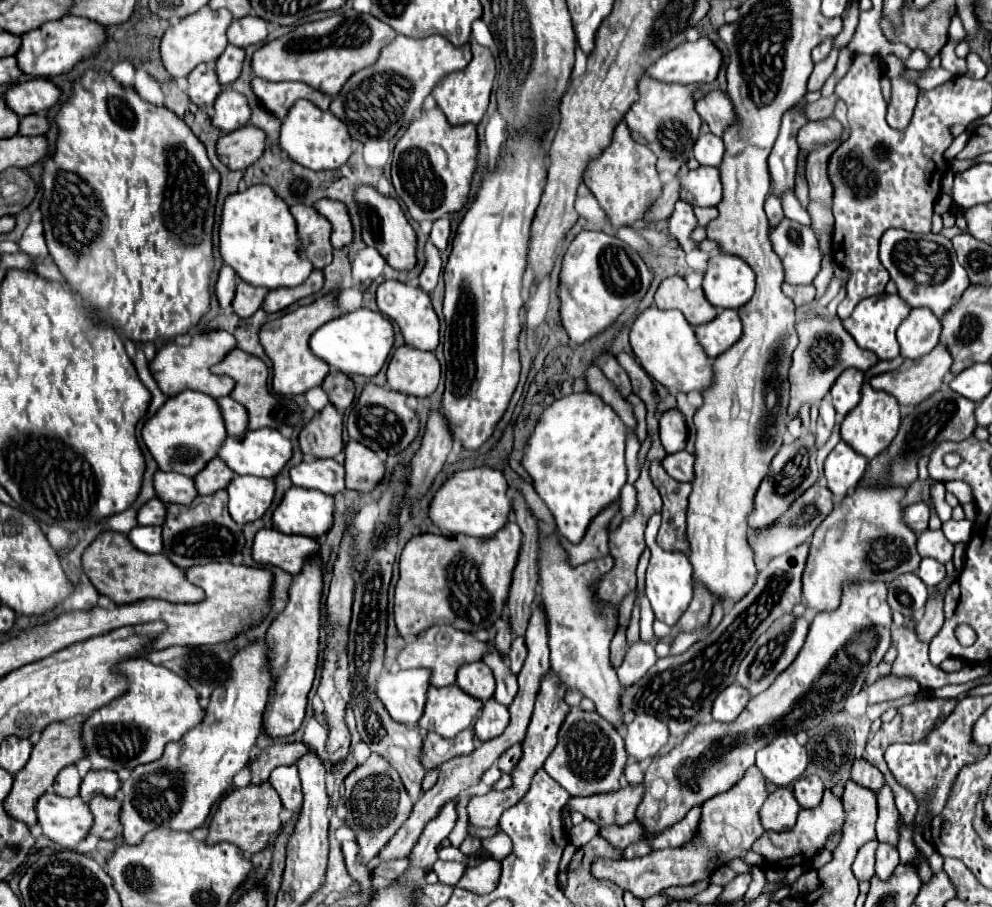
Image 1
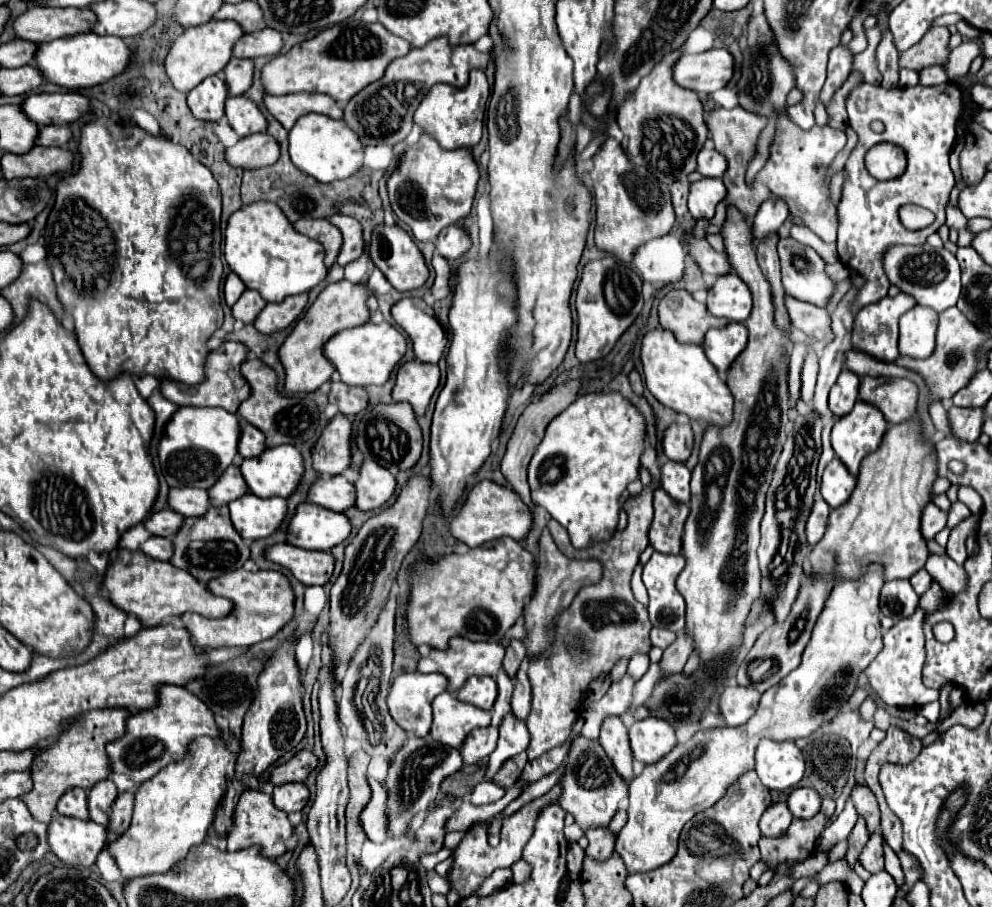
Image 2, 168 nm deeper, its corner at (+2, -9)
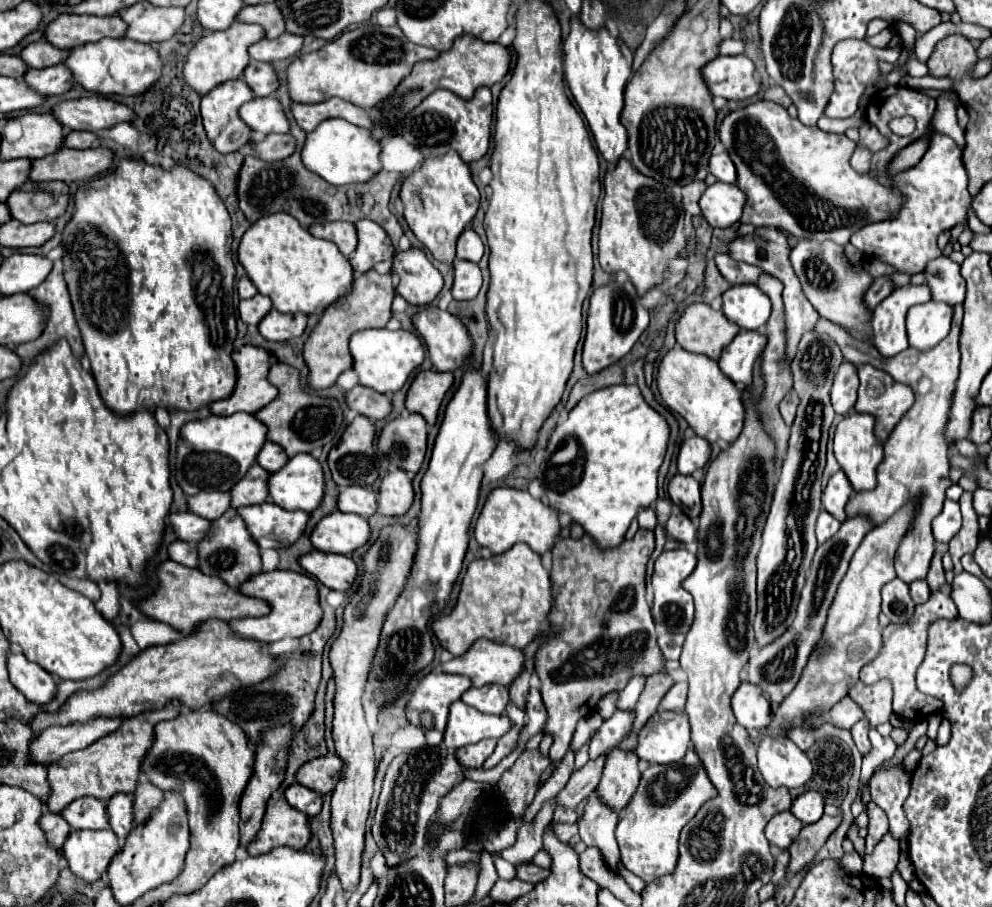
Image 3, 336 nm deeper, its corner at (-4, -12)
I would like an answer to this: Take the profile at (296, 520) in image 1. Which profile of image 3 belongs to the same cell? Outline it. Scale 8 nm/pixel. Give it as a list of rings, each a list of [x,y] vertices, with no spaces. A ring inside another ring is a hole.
[[[340,510],[324,516],[310,534],[310,540],[320,552],[352,554],[356,548],[364,546],[370,538],[370,528],[366,518],[356,514],[344,514]]]

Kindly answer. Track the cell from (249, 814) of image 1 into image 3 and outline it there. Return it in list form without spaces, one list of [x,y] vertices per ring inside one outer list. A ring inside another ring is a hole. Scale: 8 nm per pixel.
[[[274,792],[268,800],[268,808],[256,838],[248,844],[248,854],[264,854],[272,846],[288,846],[294,850],[304,850],[310,840],[308,816],[304,812],[296,812],[282,796],[282,792]]]

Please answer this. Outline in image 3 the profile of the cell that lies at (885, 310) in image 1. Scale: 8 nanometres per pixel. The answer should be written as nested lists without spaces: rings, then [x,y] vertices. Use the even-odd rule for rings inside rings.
[[[902,286],[896,288],[888,298],[884,298],[872,310],[872,344],[882,356],[896,356],[898,352],[908,348],[906,338],[906,312],[908,308],[928,302],[930,292],[920,286]]]

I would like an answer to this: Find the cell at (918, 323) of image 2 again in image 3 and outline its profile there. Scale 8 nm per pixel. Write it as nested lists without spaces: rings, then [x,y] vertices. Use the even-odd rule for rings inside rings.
[[[924,302],[912,306],[906,316],[908,342],[912,348],[926,352],[932,350],[940,340],[946,338],[952,320],[952,306]]]

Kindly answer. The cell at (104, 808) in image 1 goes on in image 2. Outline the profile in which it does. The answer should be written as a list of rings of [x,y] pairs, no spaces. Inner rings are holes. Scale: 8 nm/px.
[[[130,789],[126,793],[120,793],[118,799],[112,805],[108,829],[114,829],[118,835],[122,835],[128,829],[128,825],[130,825],[132,805],[134,805],[134,793],[136,793],[136,789]]]

